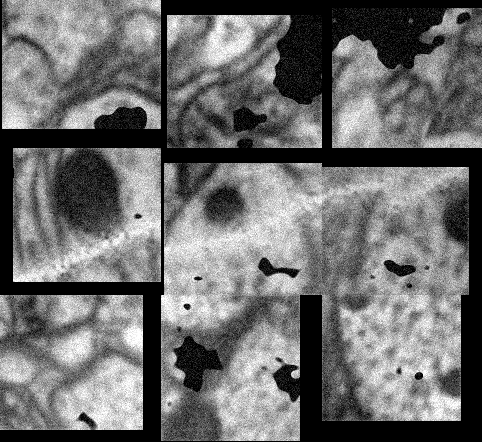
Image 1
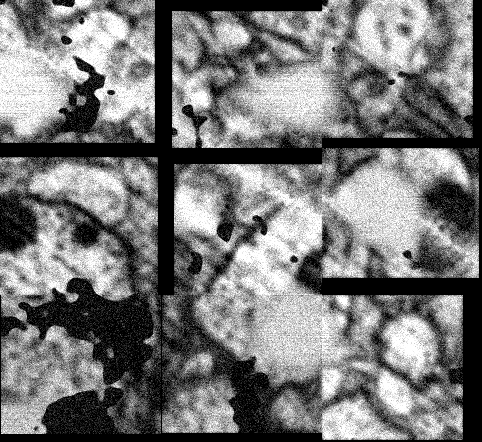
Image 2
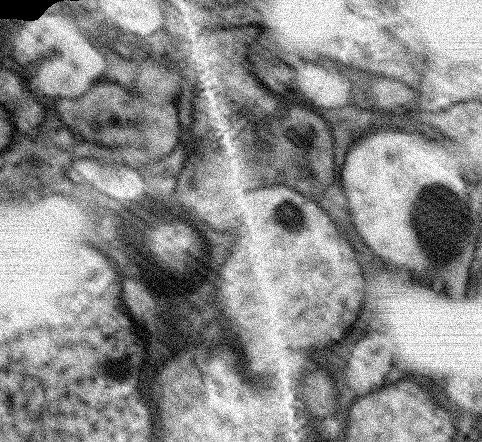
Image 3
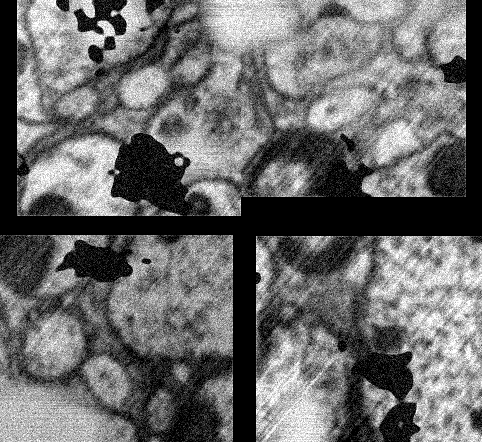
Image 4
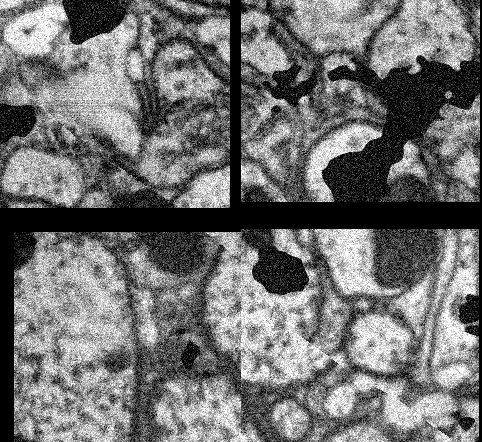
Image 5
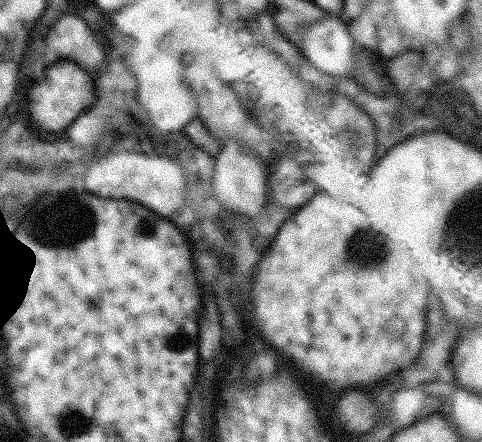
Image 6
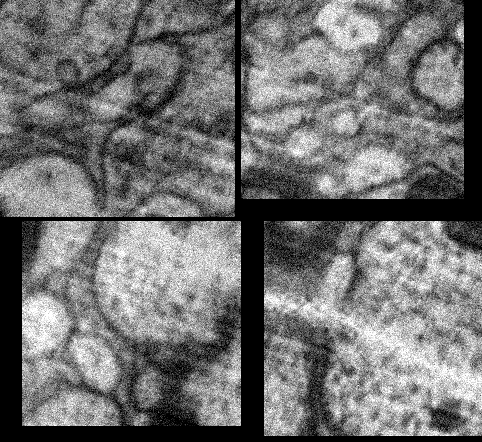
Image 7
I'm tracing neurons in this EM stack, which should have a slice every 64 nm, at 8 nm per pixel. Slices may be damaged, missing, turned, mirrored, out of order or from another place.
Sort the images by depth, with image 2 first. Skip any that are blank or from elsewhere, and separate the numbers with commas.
2, 6, 1, 5, 7, 3, 4

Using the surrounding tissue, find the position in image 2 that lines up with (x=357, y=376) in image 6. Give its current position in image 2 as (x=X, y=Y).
(x=295, y=373)

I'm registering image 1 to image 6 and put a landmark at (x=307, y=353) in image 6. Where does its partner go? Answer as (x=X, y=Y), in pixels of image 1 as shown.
(x=238, y=303)

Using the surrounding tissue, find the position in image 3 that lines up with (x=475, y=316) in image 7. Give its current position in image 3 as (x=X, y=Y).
(x=8, y=353)

